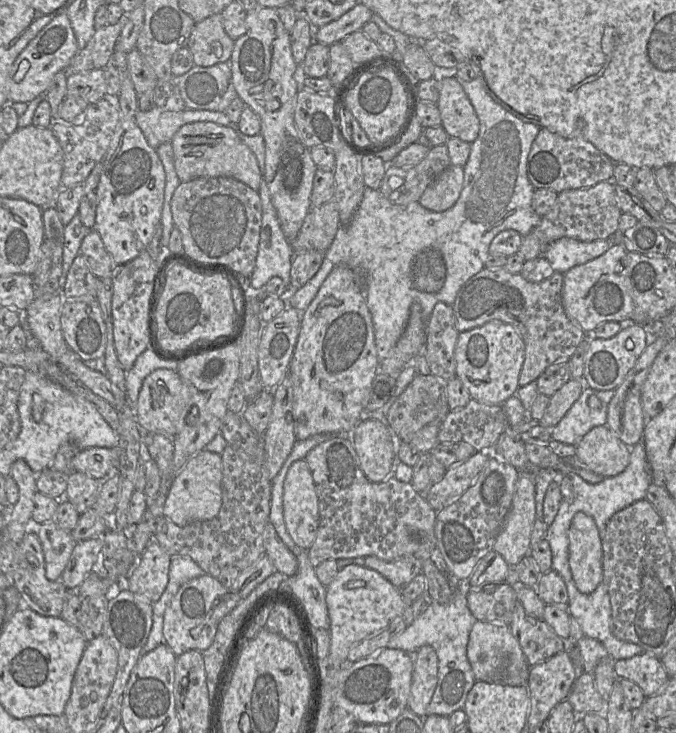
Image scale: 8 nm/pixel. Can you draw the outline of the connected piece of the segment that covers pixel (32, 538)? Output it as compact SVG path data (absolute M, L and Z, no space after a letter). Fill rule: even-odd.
M35 532L25 534L9 567L9 575L23 603L19 609L30 608L45 617L60 617L69 592L76 592L68 590L60 580L50 581L46 578L43 549Z

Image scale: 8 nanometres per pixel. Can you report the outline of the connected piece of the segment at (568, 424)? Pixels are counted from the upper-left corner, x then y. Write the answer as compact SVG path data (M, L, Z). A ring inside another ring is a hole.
M585 387L564 417L552 428L552 439L576 446L592 428L604 426L607 422L608 404L614 394L614 389L602 391ZM591 395L601 401L599 408L593 409L588 405Z

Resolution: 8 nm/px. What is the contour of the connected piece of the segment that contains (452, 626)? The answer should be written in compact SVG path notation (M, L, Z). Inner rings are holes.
M460 583L454 589L452 599L448 603L430 602L409 627L391 638L387 644L387 648L402 650L409 654L414 654L425 645L435 650L438 657L438 682L426 708L427 715L449 717L455 711L463 710L467 695L476 683L467 658L469 635L477 621L467 604L469 590L466 583Z

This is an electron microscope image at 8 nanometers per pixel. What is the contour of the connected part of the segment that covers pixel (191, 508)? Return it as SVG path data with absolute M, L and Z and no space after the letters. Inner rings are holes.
M201 450L176 474L163 508L163 516L177 526L215 518L222 505L221 455Z

